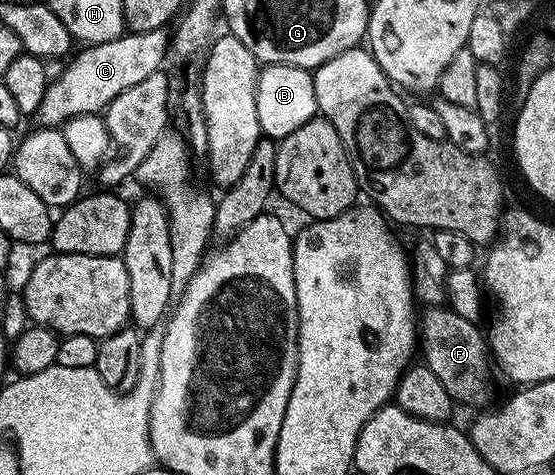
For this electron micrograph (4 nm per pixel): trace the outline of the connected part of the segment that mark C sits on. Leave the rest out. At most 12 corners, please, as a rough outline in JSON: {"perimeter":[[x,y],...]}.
{"perimeter":[[168,29],[85,46],[43,96],[36,121],[101,114],[158,73]]}

